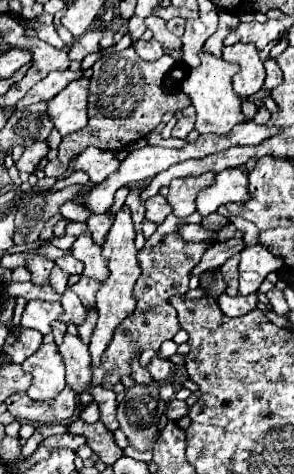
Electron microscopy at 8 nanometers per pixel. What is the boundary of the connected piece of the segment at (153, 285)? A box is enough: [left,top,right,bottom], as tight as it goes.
[91,233,209,385]

